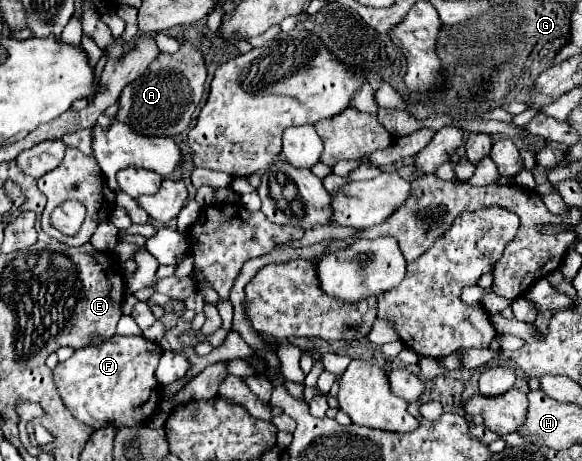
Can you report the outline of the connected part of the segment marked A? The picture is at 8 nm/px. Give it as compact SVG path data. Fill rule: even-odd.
M185 40L175 54L159 54L147 72L143 72L137 80L127 84L119 96L119 112L113 120L119 120L131 126L137 134L143 136L179 136L185 132L193 120L193 112L197 110L203 84L207 78L207 66L203 60L203 52L189 40Z

